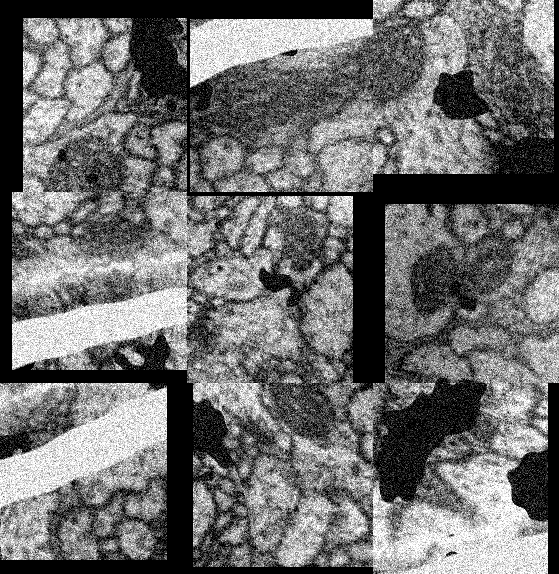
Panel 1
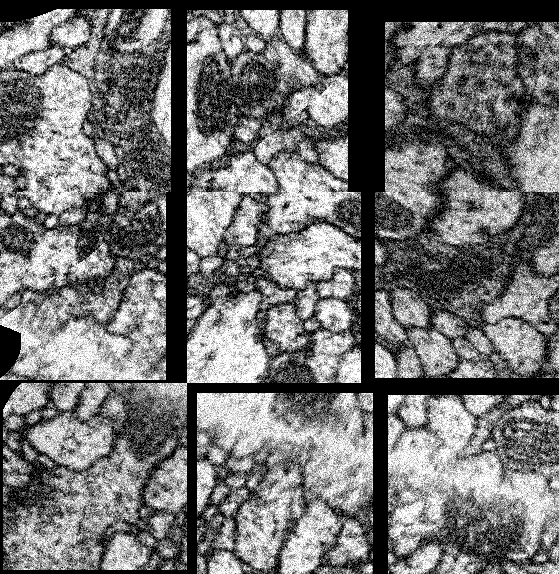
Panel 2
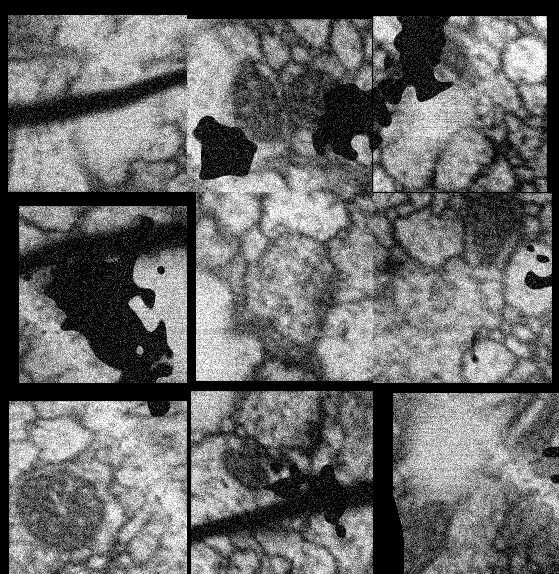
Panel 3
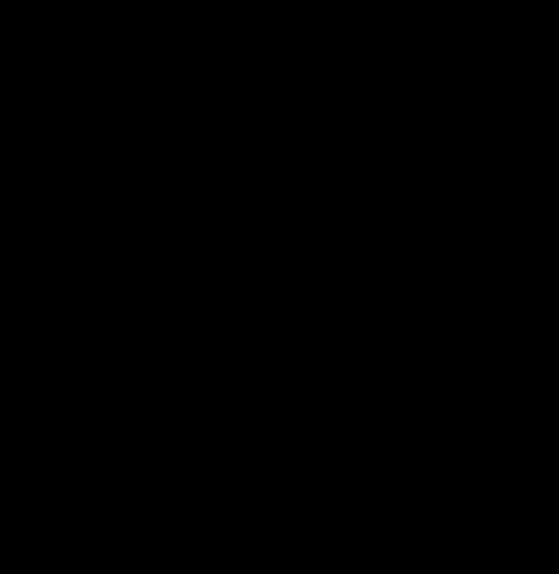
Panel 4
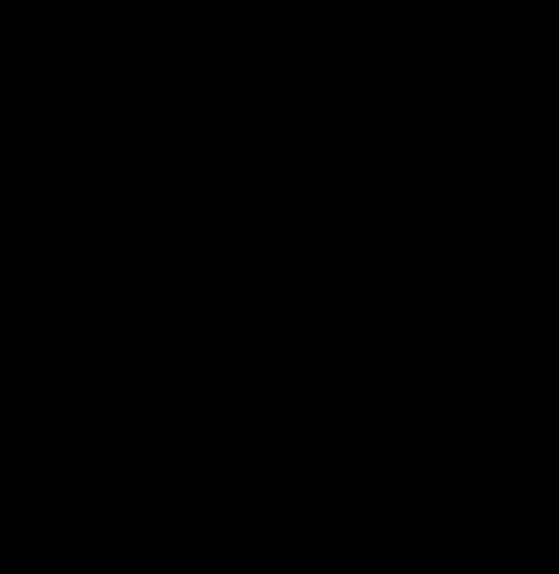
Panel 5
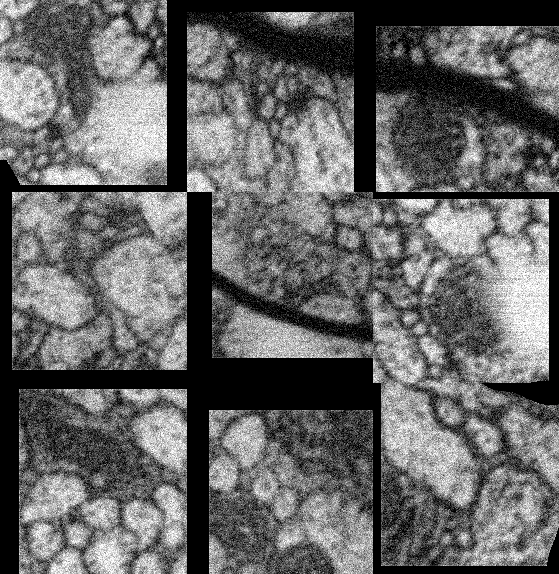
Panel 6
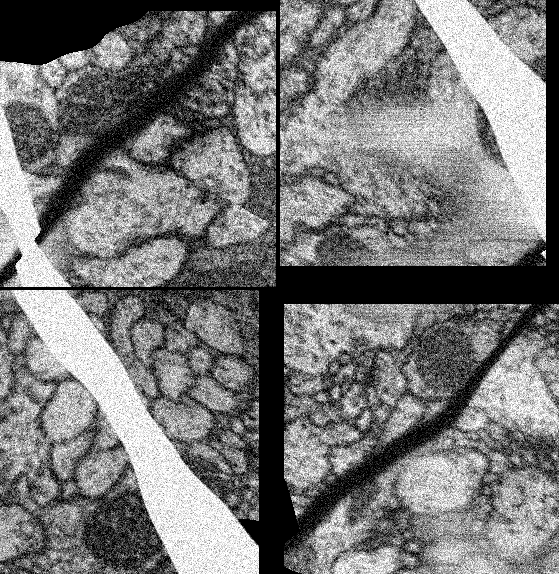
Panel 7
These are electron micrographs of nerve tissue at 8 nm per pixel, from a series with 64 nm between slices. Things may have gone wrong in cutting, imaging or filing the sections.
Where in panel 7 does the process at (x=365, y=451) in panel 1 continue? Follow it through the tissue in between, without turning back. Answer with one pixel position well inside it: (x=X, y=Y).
(x=65, y=458)

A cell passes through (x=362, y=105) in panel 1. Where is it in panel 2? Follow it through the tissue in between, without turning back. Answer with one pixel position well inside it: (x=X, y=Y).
(x=526, y=299)

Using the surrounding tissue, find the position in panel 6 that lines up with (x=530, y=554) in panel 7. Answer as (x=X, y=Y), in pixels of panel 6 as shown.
(x=137, y=322)

